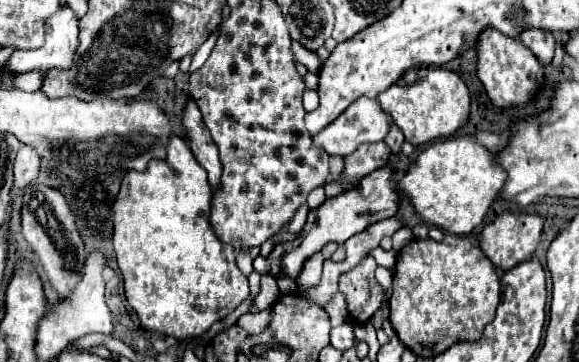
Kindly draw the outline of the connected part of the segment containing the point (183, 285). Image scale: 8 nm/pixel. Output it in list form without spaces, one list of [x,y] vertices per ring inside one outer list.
[[[171,136],[165,158],[151,160],[145,172],[127,172],[113,204],[113,246],[119,270],[123,274],[127,302],[137,312],[145,328],[177,340],[205,334],[215,322],[227,318],[249,298],[249,282],[247,276],[237,268],[235,248],[217,240],[217,234],[209,222],[211,196],[213,190],[209,188],[207,172],[197,164],[187,140],[181,136]]]

